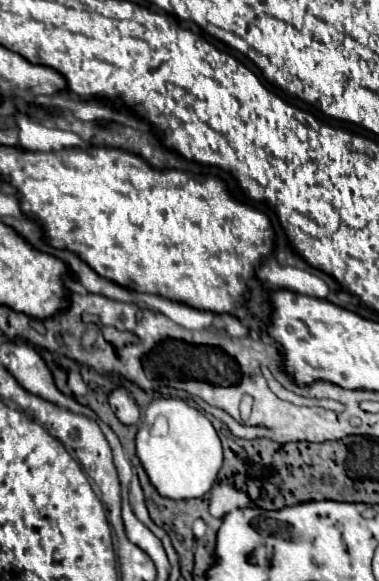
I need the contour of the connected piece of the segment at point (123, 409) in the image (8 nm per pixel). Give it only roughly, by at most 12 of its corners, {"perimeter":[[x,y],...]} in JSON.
{"perimeter":[[123,387],[109,393],[109,405],[125,425],[139,421],[141,409]]}

